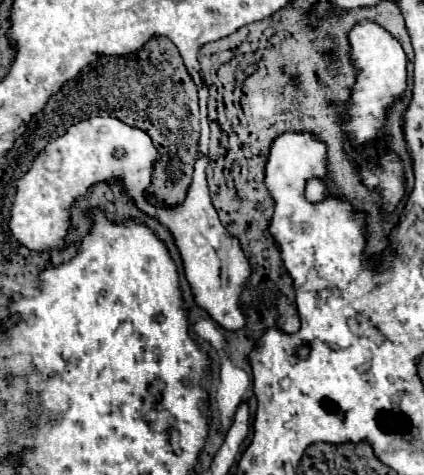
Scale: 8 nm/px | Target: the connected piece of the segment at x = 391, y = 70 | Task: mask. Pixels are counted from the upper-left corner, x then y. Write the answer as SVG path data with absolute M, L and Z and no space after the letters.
M364 21L352 29L348 35L352 45L352 63L360 71L356 81L356 91L352 93L352 105L348 109L348 123L344 129L352 133L358 145L366 143L372 137L378 137L378 129L382 125L382 117L386 107L398 99L406 89L406 59L400 43L386 33L380 25Z

